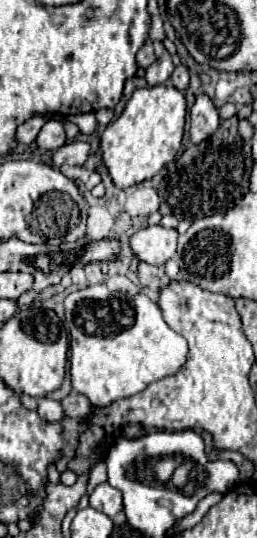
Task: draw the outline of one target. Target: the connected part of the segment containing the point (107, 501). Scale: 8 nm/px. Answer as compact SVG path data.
M103 482L103 484L95 486L95 490L89 496L89 504L93 508L105 512L109 518L113 518L123 508L121 492L117 488L113 488L109 482Z

